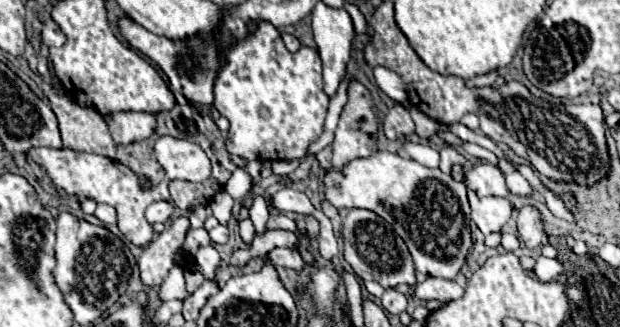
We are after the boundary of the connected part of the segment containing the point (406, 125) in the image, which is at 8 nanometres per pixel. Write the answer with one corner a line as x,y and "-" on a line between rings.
400,103
390,107
386,119
384,119
384,133
388,139
402,139
414,133
414,121
410,119
410,111
404,109

